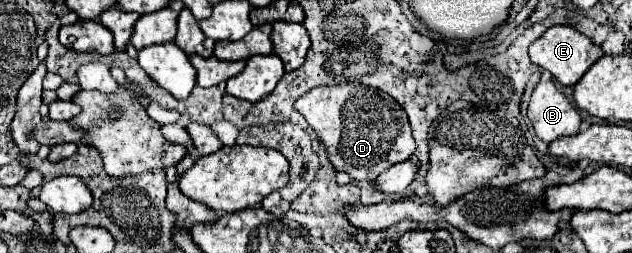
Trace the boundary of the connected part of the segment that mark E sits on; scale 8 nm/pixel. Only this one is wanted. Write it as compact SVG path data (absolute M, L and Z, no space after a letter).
M556 25L556 27L550 27L540 39L536 39L532 45L530 45L530 59L534 65L550 71L560 85L576 85L582 75L588 71L588 67L592 67L600 57L604 55L602 47L594 45L590 37L578 33L574 27L568 27L568 25Z

